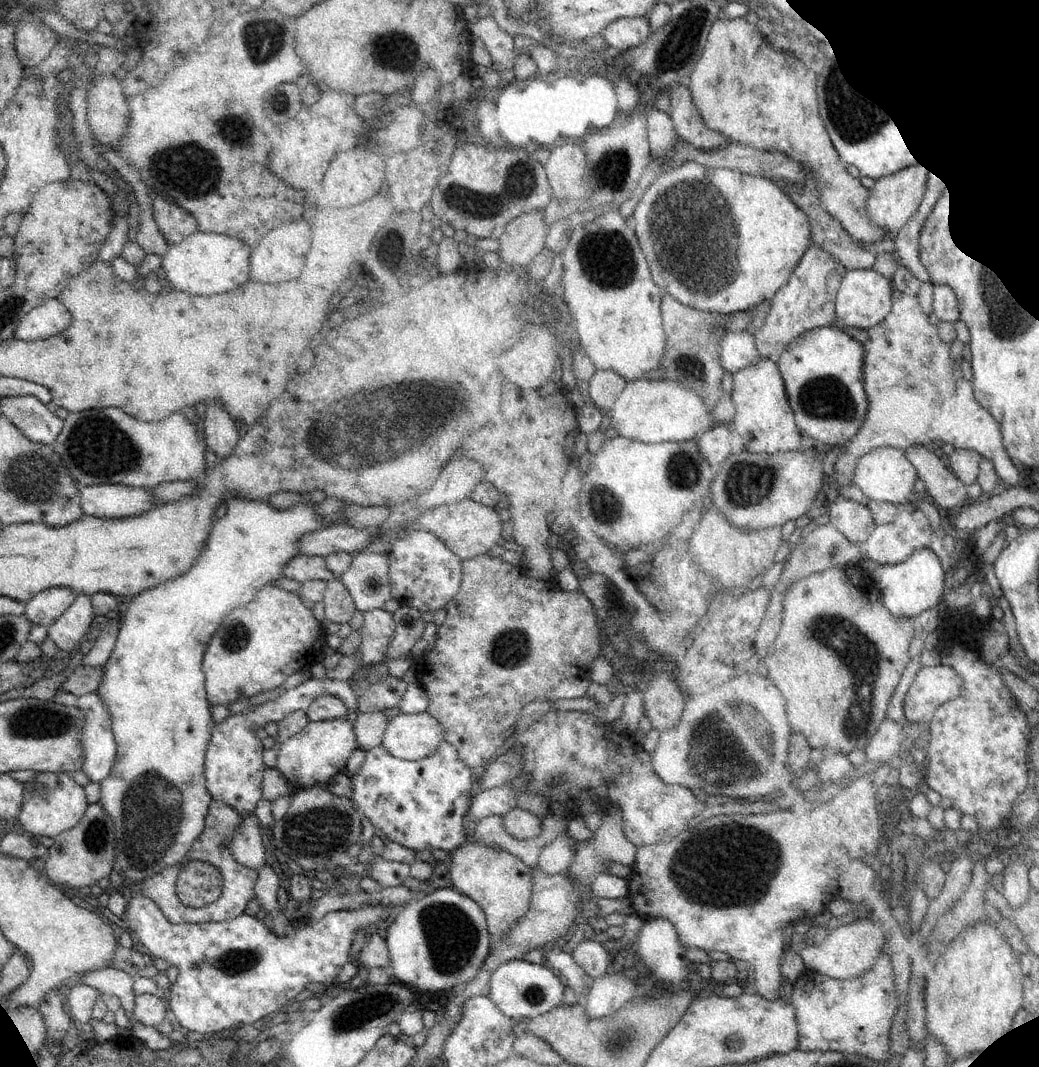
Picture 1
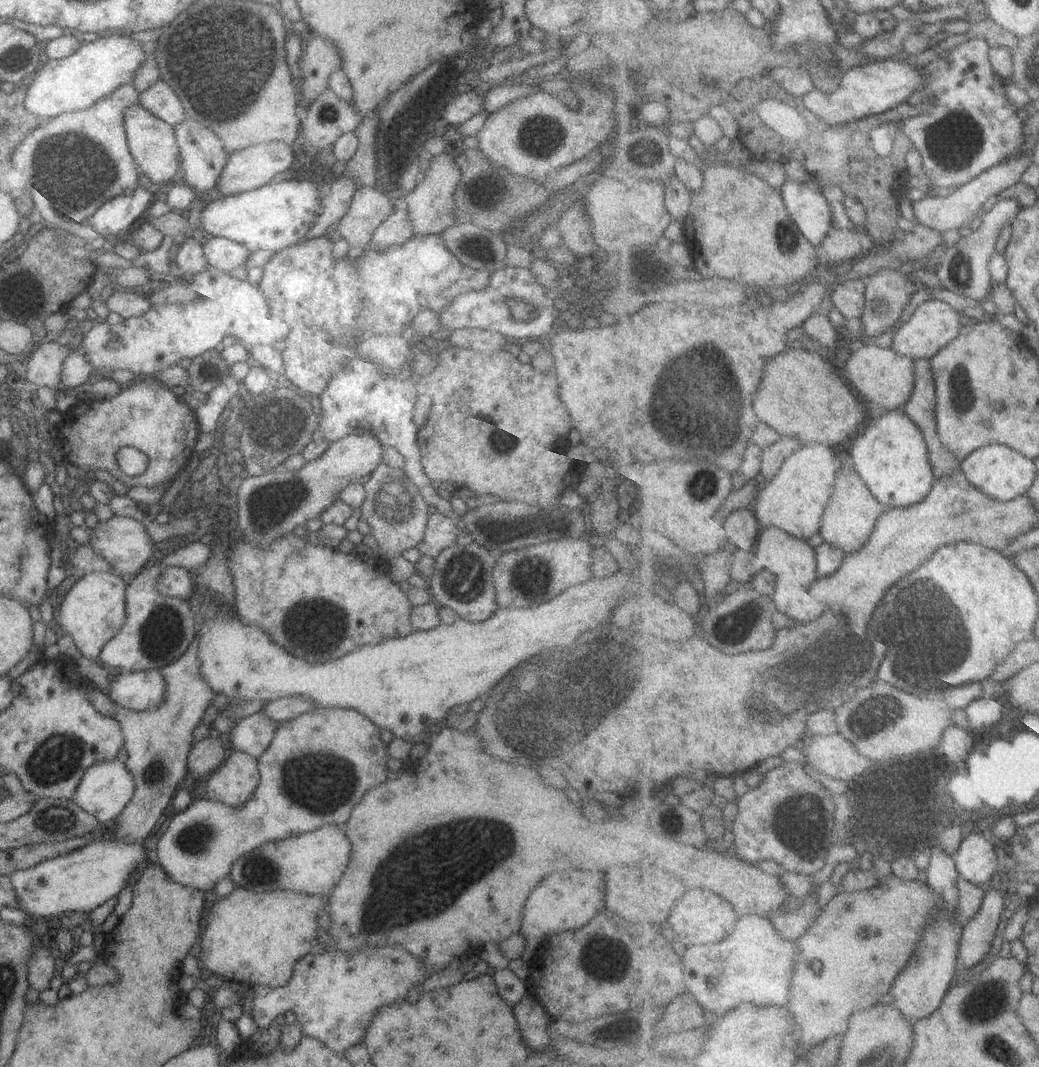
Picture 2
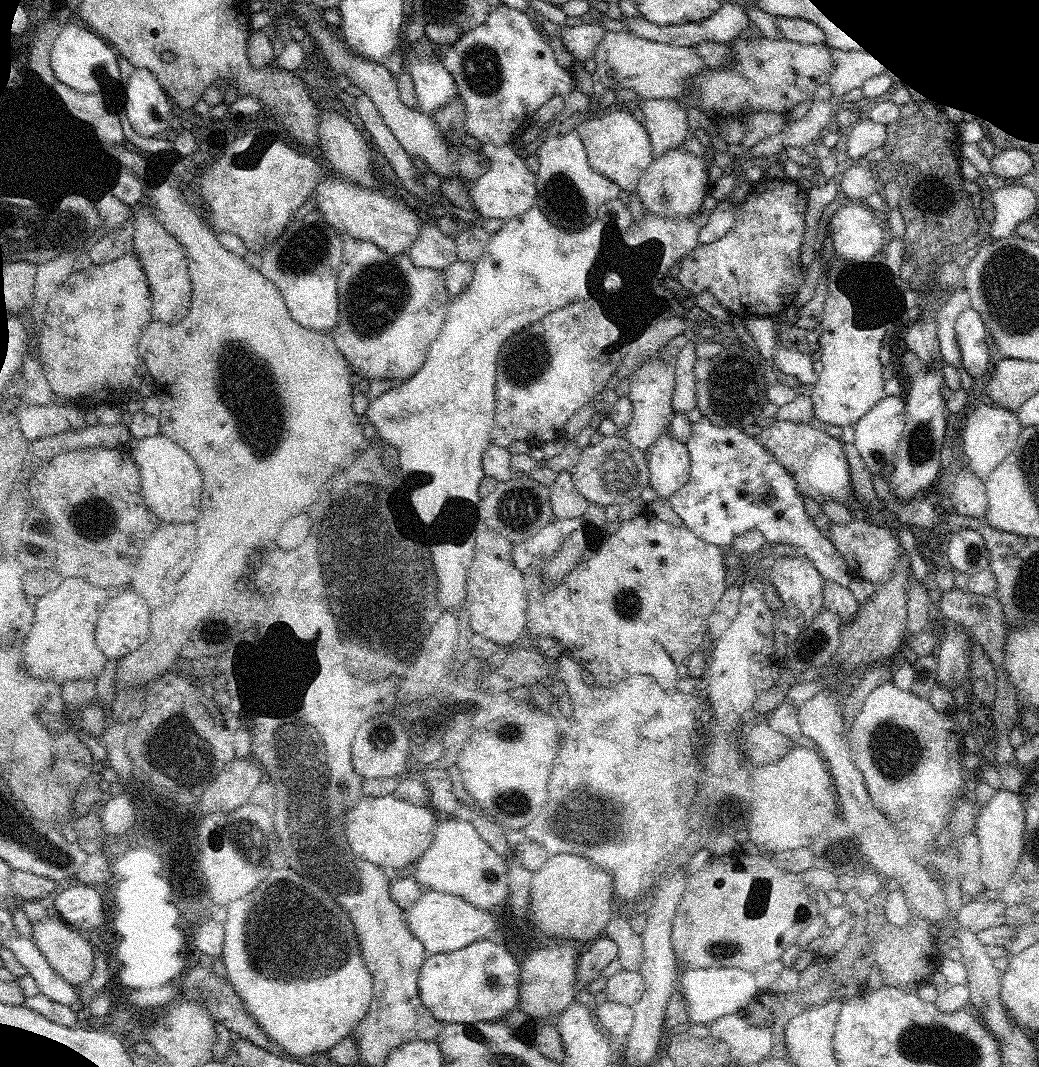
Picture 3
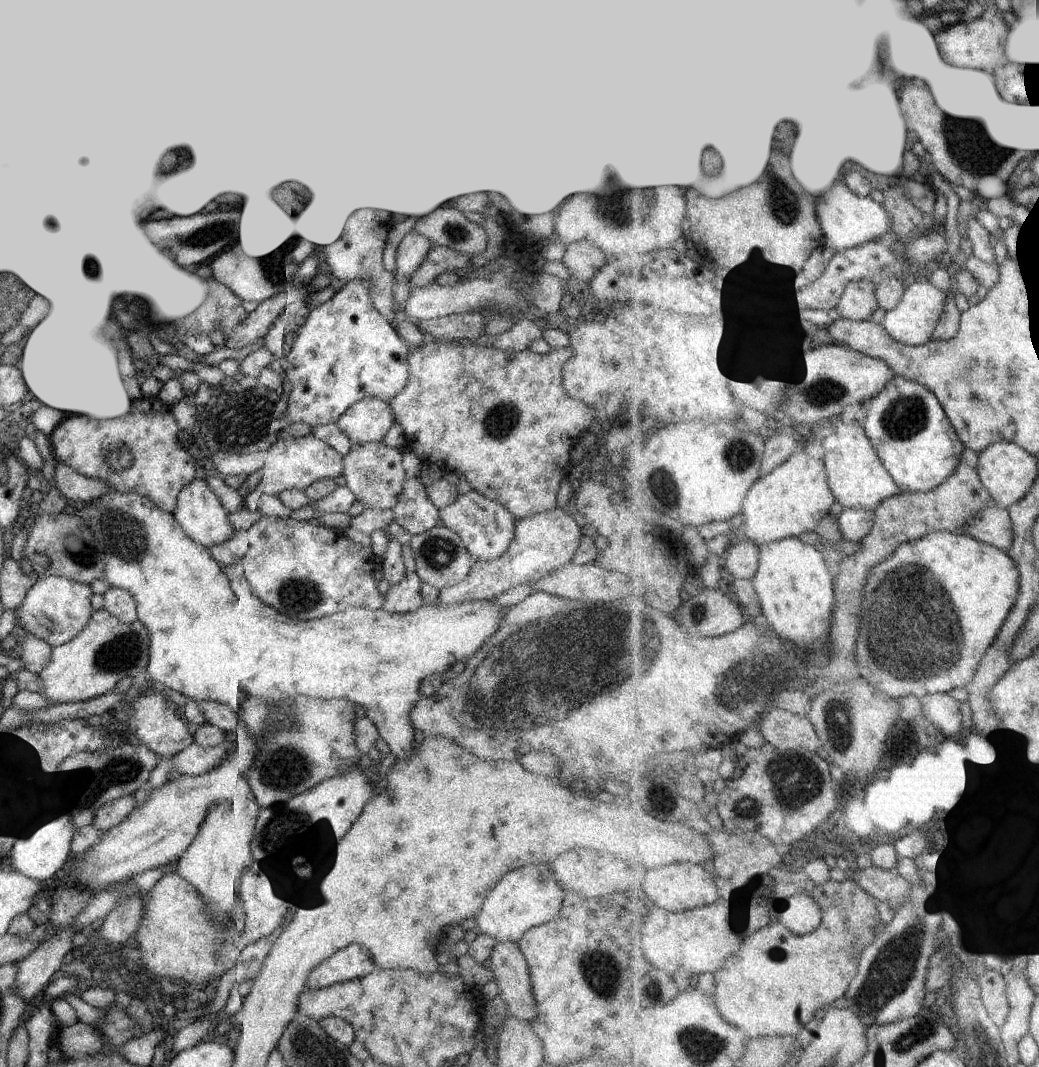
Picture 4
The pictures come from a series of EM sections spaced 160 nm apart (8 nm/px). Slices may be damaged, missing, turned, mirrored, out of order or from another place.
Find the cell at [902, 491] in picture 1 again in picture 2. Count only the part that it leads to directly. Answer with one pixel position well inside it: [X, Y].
[933, 326]

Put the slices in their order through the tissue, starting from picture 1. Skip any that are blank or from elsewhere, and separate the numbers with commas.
1, 4, 3, 2

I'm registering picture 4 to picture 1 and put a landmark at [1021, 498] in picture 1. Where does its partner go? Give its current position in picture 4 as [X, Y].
[1000, 217]

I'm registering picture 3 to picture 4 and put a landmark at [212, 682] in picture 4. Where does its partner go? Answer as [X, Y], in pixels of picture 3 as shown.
[506, 258]

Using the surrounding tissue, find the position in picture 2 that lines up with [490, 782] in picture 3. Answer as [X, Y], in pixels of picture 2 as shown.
[700, 500]

